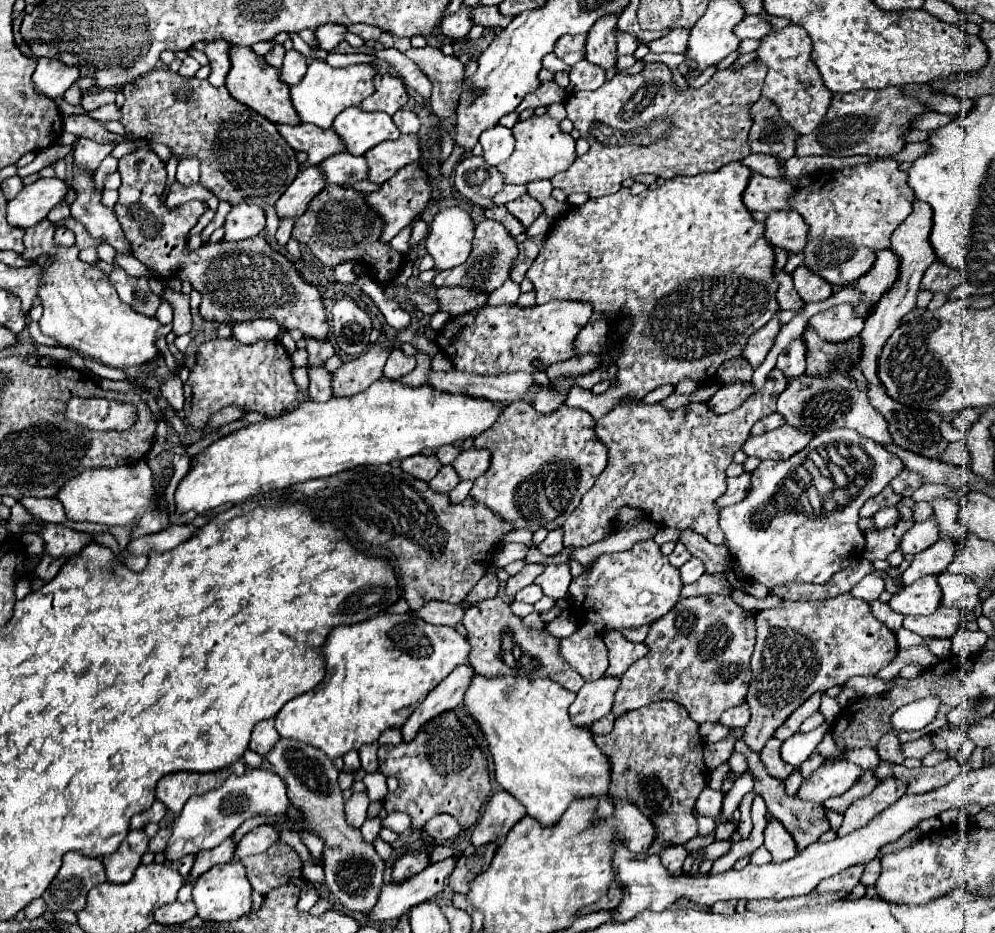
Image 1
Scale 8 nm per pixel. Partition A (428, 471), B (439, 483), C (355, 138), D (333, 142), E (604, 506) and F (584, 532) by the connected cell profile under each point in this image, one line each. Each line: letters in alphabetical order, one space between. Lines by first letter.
A
B
C
D
E F

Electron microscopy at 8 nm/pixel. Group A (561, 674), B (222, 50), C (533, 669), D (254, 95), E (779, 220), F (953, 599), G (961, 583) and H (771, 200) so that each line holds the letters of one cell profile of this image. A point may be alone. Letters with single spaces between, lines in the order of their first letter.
A C
B
D
E
F G
H

